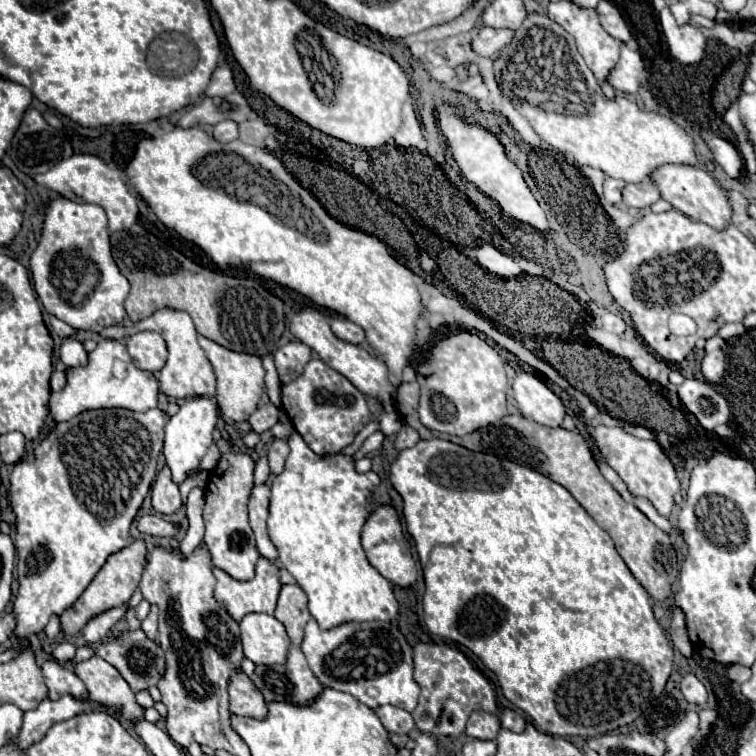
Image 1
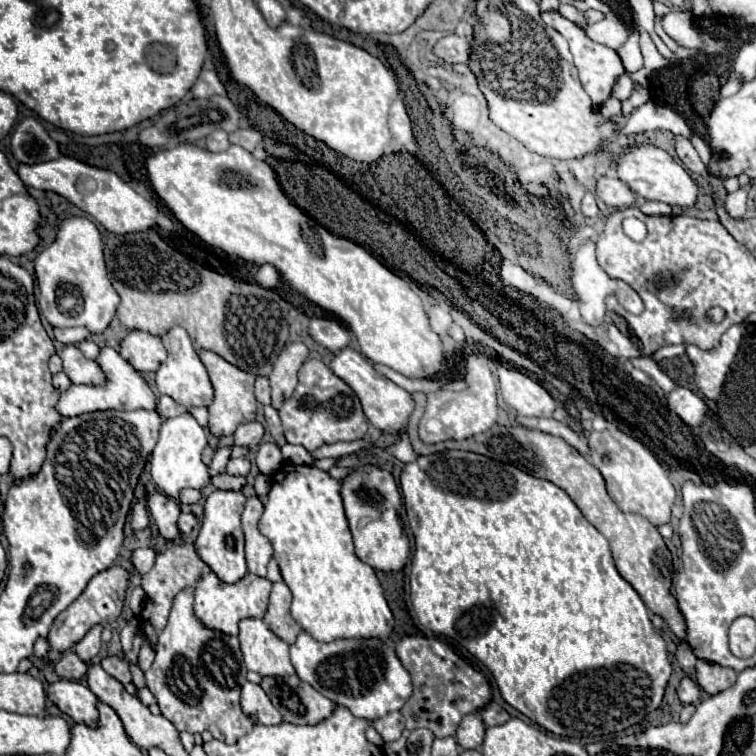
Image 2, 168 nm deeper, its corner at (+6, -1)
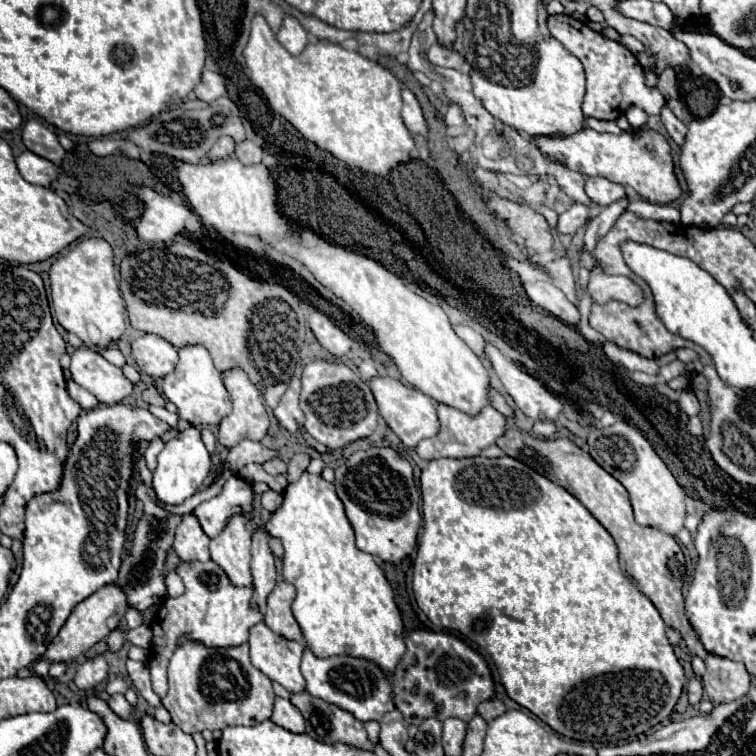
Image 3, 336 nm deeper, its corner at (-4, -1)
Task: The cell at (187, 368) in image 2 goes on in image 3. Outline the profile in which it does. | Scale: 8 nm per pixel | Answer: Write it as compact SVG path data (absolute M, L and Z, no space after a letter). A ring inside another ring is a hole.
M186 345L178 349L180 361L172 373L164 377L162 391L178 407L178 413L184 421L192 425L218 425L224 415L232 411L232 403L226 387L222 385L220 371L214 367L204 345Z

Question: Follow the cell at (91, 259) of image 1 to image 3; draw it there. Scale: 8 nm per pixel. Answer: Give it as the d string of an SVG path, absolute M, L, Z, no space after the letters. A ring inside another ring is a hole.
M88 237L76 243L68 255L58 257L50 267L50 289L58 323L76 333L88 347L104 349L122 337L126 307L116 283L112 247L102 237Z

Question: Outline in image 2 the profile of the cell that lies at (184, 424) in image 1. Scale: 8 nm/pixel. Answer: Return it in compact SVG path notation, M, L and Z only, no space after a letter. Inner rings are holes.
M184 413L174 419L166 419L160 429L160 439L150 453L150 471L152 471L152 481L156 487L170 499L178 499L182 489L204 489L210 483L210 473L208 467L200 461L200 453L208 445L206 431L198 425L198 421L190 415Z

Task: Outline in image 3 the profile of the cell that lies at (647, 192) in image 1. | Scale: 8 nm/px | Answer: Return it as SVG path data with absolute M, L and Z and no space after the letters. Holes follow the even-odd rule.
M590 177L590 179L586 181L586 193L588 193L588 197L590 197L594 203L598 203L598 205L602 205L602 207L612 205L614 201L626 197L626 191L624 191L622 185L612 183L612 181L604 179L604 177Z

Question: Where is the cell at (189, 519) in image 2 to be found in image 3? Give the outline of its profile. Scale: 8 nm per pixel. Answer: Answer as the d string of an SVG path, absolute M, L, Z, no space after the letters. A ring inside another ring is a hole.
M232 475L226 485L222 487L222 493L210 501L204 501L196 507L194 515L198 517L204 533L212 539L220 533L224 527L224 521L232 513L246 513L252 509L252 489L250 483L244 481L238 475Z

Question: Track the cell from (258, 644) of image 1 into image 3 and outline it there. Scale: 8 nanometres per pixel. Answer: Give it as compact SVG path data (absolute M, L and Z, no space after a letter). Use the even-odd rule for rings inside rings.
M258 623L250 629L250 659L268 679L278 681L290 693L304 689L304 677L300 673L300 659L304 647L298 641L288 641L276 635L266 623Z

